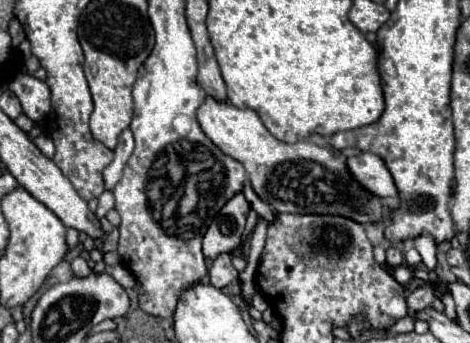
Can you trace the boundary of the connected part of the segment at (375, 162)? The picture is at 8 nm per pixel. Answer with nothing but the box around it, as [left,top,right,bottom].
[349,152,399,200]

